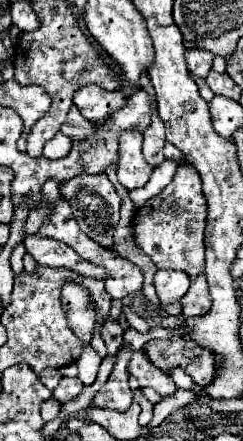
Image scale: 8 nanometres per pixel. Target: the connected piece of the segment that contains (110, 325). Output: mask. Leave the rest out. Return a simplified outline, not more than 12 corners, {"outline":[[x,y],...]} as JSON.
{"outline":[[109,316],[103,320],[107,356],[123,342],[123,328]]}

